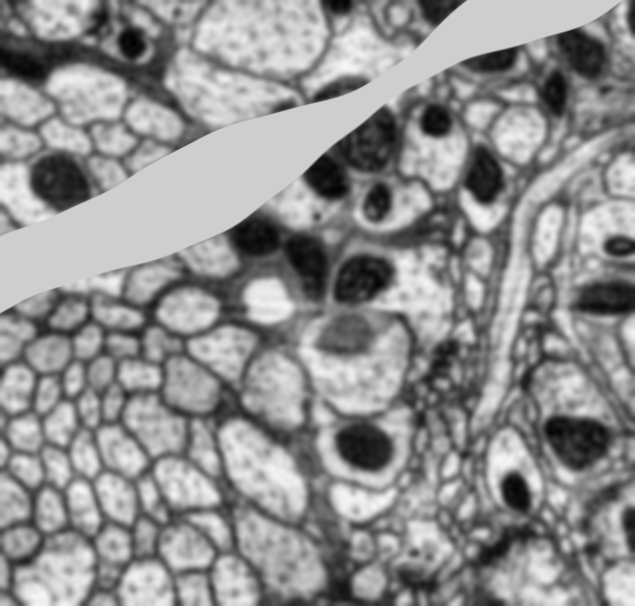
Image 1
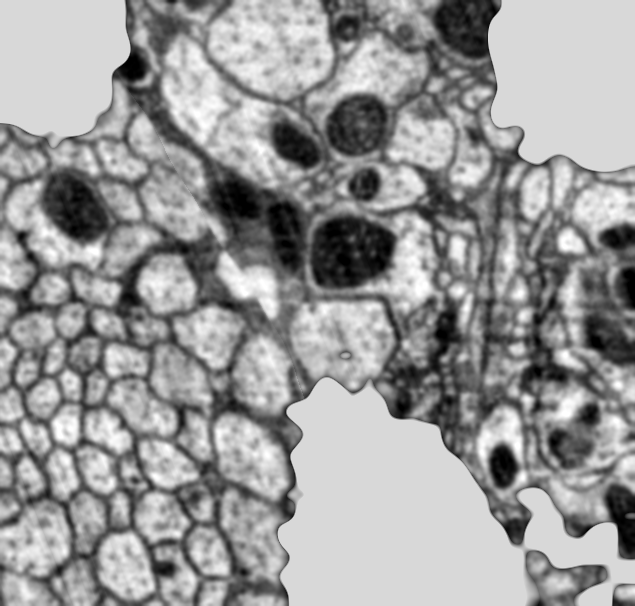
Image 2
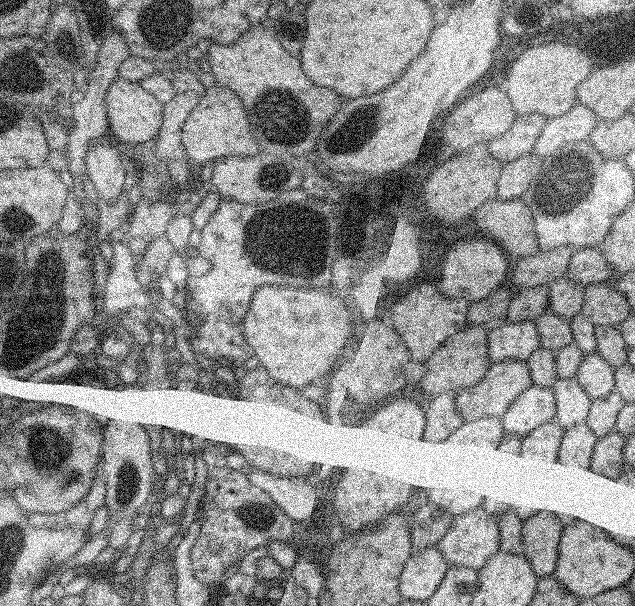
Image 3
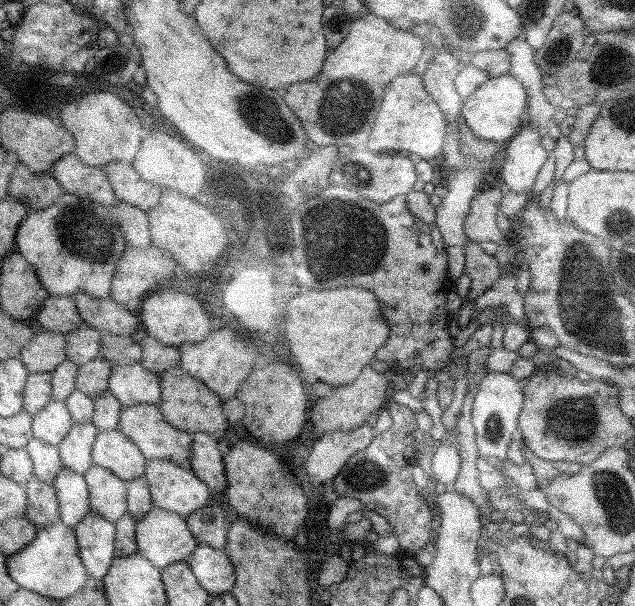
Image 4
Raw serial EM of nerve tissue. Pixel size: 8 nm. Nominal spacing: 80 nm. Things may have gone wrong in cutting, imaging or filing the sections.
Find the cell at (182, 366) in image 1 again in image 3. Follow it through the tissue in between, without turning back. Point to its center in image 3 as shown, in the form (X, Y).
(462, 362)

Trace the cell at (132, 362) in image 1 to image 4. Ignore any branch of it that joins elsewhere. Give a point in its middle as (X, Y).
(130, 384)

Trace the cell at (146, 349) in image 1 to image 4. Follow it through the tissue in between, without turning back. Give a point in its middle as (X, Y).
(156, 358)

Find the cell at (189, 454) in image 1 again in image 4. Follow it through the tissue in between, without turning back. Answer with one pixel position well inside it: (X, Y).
(205, 461)

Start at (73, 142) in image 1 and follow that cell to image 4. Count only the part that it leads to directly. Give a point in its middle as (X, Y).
(88, 182)

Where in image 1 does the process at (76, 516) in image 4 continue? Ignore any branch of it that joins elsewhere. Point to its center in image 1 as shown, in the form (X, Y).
(80, 506)

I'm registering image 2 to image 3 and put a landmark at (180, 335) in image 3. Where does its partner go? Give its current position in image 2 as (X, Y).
(457, 346)

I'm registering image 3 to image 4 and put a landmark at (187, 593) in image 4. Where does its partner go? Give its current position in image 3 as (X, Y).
(449, 601)

